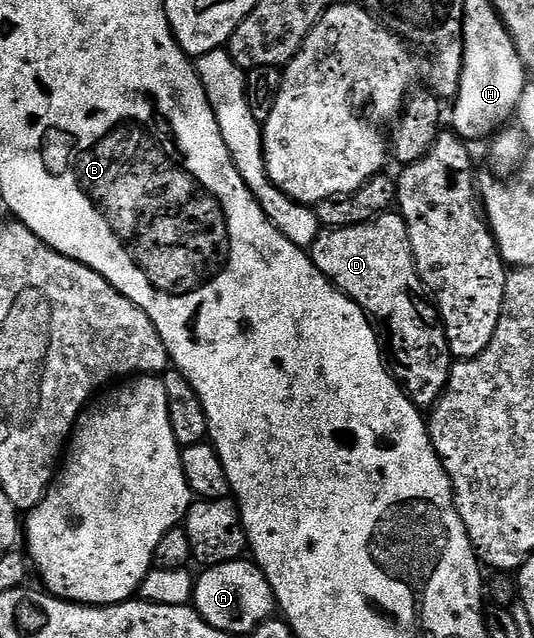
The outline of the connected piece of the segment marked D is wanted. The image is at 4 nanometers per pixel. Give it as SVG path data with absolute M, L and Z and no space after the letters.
M401 213L382 214L373 222L352 228L319 229L308 253L314 267L329 282L347 294L375 323L386 325L390 342L394 345L392 373L398 385L415 406L433 407L446 390L452 355L441 317L422 295L424 283L418 276L410 230Z

